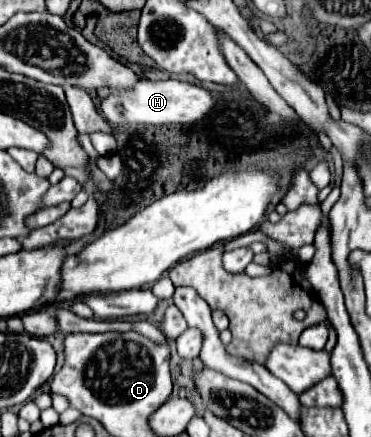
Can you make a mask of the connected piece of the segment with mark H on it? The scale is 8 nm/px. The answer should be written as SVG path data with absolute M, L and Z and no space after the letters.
M140 80L134 88L126 92L110 94L100 102L100 112L110 124L188 124L202 120L212 108L216 100L212 94L196 84L182 80Z

